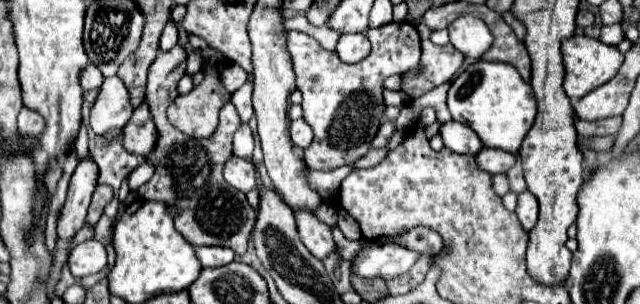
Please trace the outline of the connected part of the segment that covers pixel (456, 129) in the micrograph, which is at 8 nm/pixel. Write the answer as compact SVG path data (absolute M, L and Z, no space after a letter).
M447 121L447 123L443 123L439 127L439 135L441 135L445 147L451 149L451 151L455 151L455 153L477 155L479 149L483 147L479 135L467 123Z

